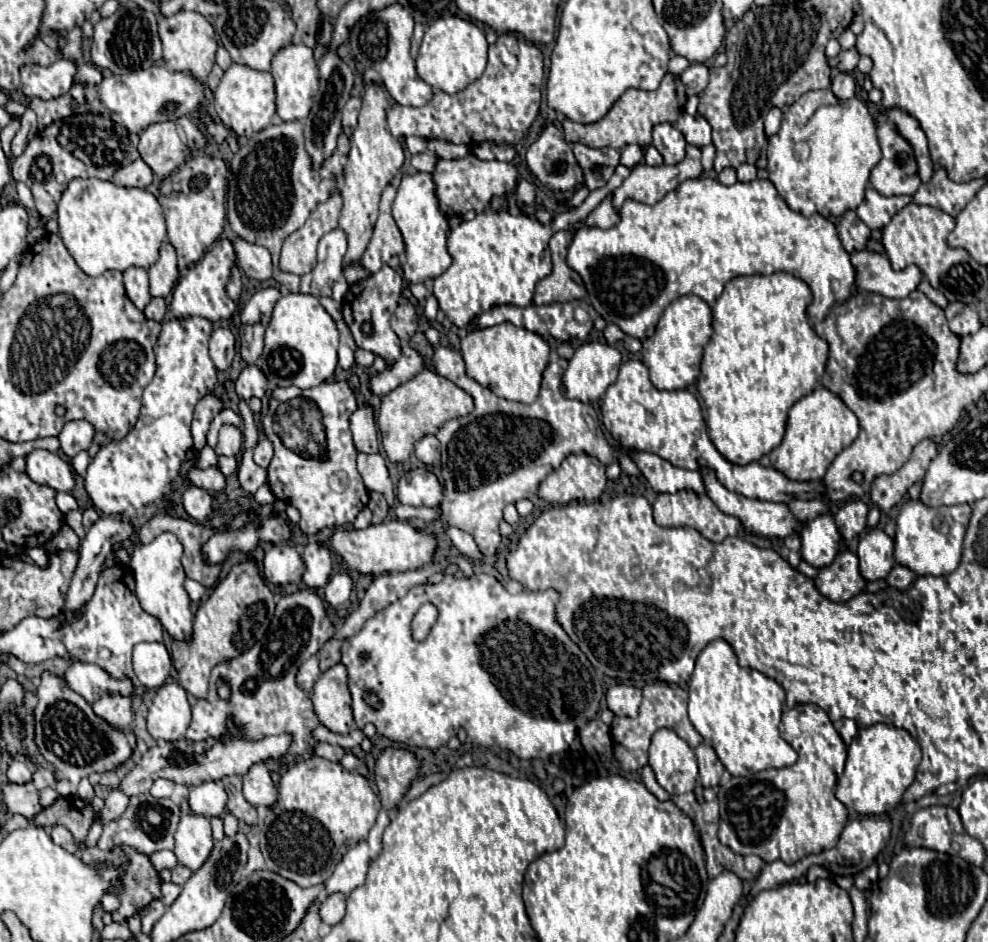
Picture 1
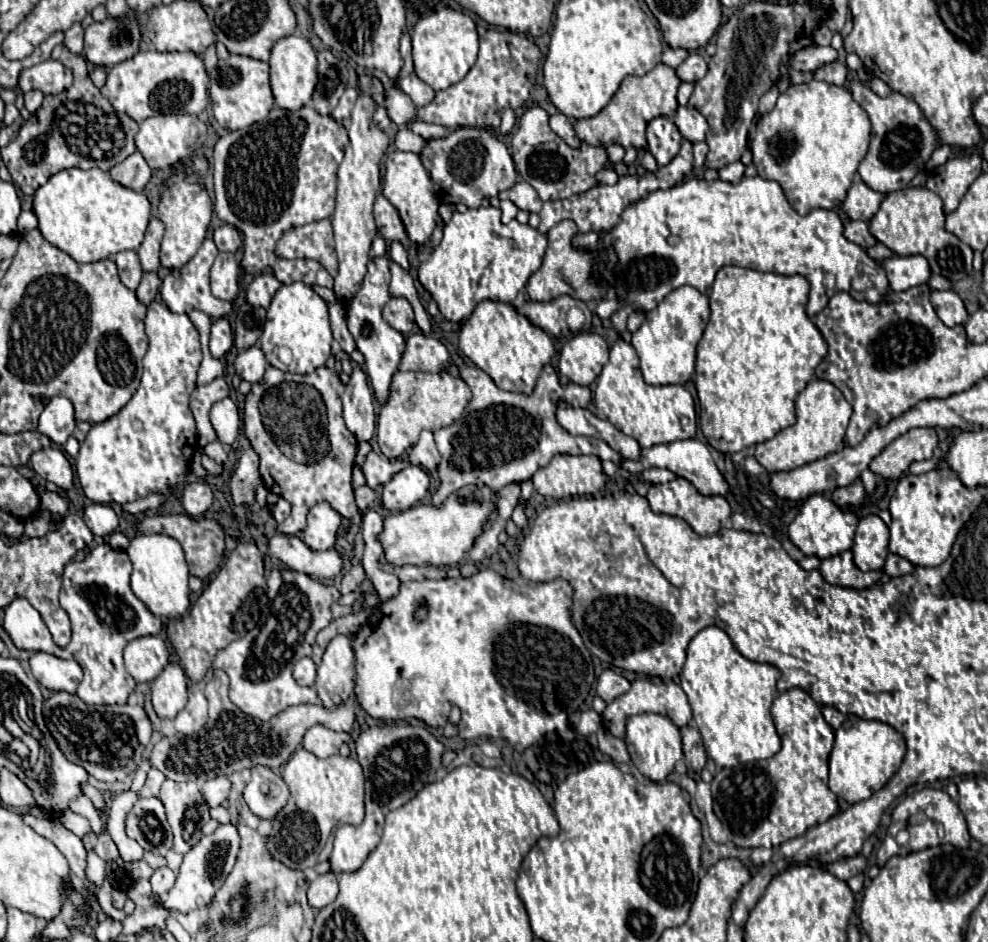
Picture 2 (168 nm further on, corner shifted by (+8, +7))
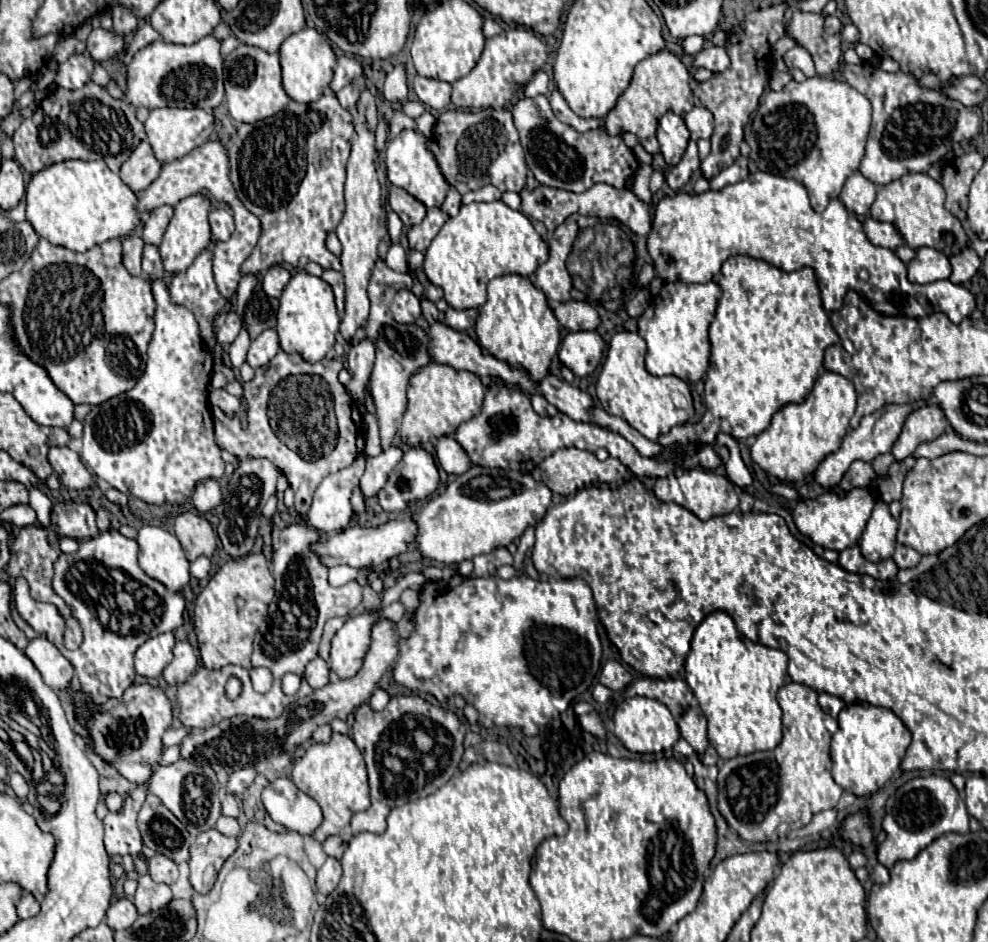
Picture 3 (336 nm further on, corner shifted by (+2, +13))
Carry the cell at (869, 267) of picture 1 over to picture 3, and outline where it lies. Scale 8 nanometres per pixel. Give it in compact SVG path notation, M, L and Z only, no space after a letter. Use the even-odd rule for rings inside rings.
M919 248L915 252L915 258L907 264L907 278L915 284L929 284L935 280L949 278L951 266L949 260L933 250L933 248Z

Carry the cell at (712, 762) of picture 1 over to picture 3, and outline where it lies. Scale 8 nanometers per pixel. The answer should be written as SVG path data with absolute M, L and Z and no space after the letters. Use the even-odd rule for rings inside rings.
M693 704L681 718L679 718L679 730L681 736L693 746L693 750L703 756L709 740L707 740L707 720L697 704Z

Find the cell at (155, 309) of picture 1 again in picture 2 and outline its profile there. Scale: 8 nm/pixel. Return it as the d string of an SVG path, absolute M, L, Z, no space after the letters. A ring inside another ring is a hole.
M143 272L141 284L135 290L137 292L137 298L143 304L151 304L151 300L155 300L155 296L159 292L159 286L161 286L161 278L157 276L157 272Z

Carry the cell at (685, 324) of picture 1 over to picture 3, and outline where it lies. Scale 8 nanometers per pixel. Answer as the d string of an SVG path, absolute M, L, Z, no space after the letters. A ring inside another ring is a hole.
M715 282L705 284L665 284L659 296L639 318L639 336L647 342L647 372L653 376L679 376L685 382L699 382L709 366L707 330L715 316L721 288Z

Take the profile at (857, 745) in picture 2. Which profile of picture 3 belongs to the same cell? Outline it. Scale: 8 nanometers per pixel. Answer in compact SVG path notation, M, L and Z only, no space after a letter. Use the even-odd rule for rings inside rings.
M851 704L839 714L839 730L831 740L833 780L855 796L867 796L877 792L897 770L911 744L911 732L907 726L887 708L871 704Z

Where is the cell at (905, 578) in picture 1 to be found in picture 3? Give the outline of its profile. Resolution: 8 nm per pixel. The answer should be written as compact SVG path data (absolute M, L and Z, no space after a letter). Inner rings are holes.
M897 544L895 554L893 554L893 560L895 560L895 564L897 564L899 568L915 568L915 566L919 564L919 560L921 560L921 554L915 552L915 550L909 548L909 546Z

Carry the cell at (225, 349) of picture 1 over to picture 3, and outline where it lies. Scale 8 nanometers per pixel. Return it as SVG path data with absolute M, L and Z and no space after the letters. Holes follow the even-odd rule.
M229 312L225 324L223 324L223 326L219 328L219 332L217 332L217 342L219 342L221 346L229 346L229 344L237 338L237 334L239 334L241 328L243 328L241 318L239 318L235 312Z

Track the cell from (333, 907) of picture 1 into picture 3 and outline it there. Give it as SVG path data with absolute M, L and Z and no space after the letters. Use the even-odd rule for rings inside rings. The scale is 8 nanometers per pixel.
M327 858L327 862L317 870L317 890L329 896L341 880L341 864L335 858Z

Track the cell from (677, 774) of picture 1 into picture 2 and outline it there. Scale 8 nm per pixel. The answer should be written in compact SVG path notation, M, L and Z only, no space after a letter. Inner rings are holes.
M645 712L645 714L637 714L637 716L627 718L625 744L627 744L627 750L629 750L631 762L637 766L637 770L643 776L651 778L653 782L665 780L667 774L673 772L675 762L683 758L679 728L667 716L653 714L653 712Z

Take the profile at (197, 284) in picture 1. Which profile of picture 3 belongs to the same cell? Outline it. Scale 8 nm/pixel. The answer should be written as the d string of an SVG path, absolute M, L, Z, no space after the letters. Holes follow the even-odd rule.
M207 248L185 272L177 272L169 284L171 300L195 314L203 340L211 338L211 320L227 306L227 300L215 288L211 266L213 250Z

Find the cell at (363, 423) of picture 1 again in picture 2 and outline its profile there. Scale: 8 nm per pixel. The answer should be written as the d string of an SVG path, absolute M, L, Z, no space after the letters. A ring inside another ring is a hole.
M353 366L351 380L345 386L343 418L345 418L347 428L357 436L359 442L371 440L375 432L373 394L367 384L367 374L359 366Z

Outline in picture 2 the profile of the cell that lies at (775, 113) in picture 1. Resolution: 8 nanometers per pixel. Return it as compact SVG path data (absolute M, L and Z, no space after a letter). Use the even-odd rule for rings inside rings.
M771 86L771 88L761 96L761 102L759 102L759 114L769 112L769 110L775 106L777 96L779 96L779 88L777 88L777 86Z

